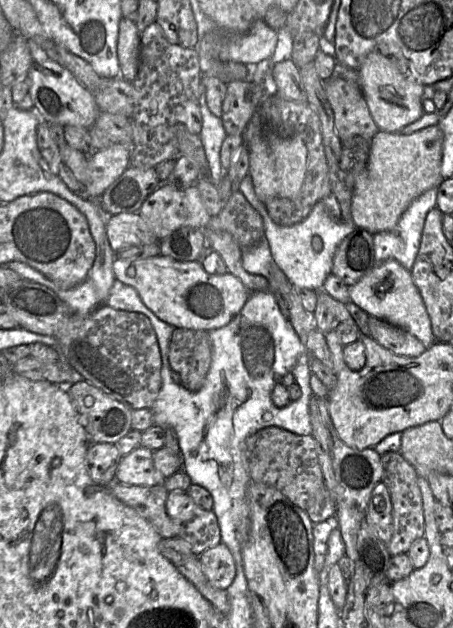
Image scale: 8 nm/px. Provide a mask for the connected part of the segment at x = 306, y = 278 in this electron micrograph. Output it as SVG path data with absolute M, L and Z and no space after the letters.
M249 174L236 188L262 216L265 232L265 237L256 245L243 249L242 266L244 270L249 274L270 279L270 268L278 265L296 289L323 290L326 278L332 273L333 258L339 244L357 229L352 219L345 222L334 220L327 213L324 203L319 201L303 221L291 226L280 226L270 218L265 203L257 198Z

